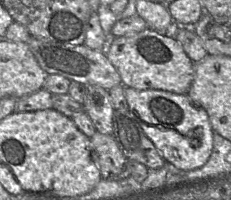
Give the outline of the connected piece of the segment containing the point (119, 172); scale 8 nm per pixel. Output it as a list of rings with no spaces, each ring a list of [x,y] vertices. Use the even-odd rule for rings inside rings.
[[[96,131],[89,139],[96,153],[97,165],[103,179],[120,181],[131,176],[129,160],[111,135]]]

